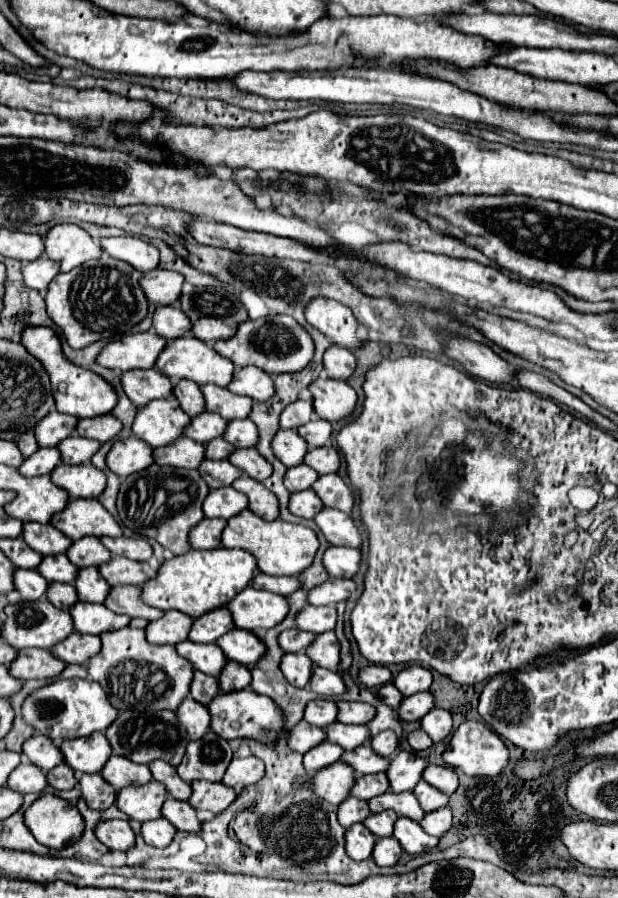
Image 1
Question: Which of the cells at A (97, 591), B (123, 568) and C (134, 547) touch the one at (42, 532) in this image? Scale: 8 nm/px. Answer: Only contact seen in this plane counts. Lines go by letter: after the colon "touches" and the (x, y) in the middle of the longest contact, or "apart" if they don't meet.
A: apart
B: apart
C: apart

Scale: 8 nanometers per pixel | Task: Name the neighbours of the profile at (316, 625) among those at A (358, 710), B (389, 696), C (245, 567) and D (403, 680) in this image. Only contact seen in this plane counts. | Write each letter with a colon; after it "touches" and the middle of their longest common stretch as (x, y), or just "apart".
A: apart
B: apart
C: apart
D: apart

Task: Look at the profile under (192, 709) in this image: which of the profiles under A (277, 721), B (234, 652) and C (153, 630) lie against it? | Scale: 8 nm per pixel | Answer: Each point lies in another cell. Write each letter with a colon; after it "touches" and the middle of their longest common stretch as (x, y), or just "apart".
A: touches (210, 717)
B: apart
C: apart

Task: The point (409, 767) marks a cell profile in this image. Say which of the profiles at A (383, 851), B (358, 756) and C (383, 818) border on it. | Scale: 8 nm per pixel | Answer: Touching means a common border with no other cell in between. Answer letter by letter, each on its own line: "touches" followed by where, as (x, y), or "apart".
A: apart
B: touches (389, 765)
C: apart

